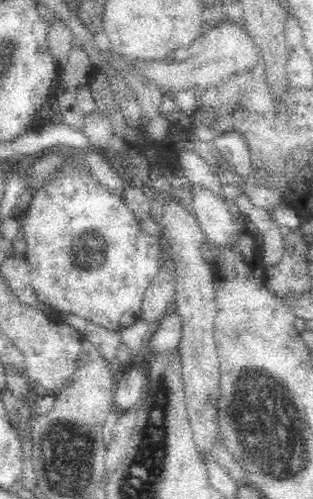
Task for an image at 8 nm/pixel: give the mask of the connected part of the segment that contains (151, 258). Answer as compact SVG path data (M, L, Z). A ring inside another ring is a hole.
M68 167L58 171L35 194L23 224L34 294L60 313L82 317L108 330L121 331L132 326L140 319L146 289L162 267L160 239L143 231L141 223L122 194L92 183L90 177L78 169Z

